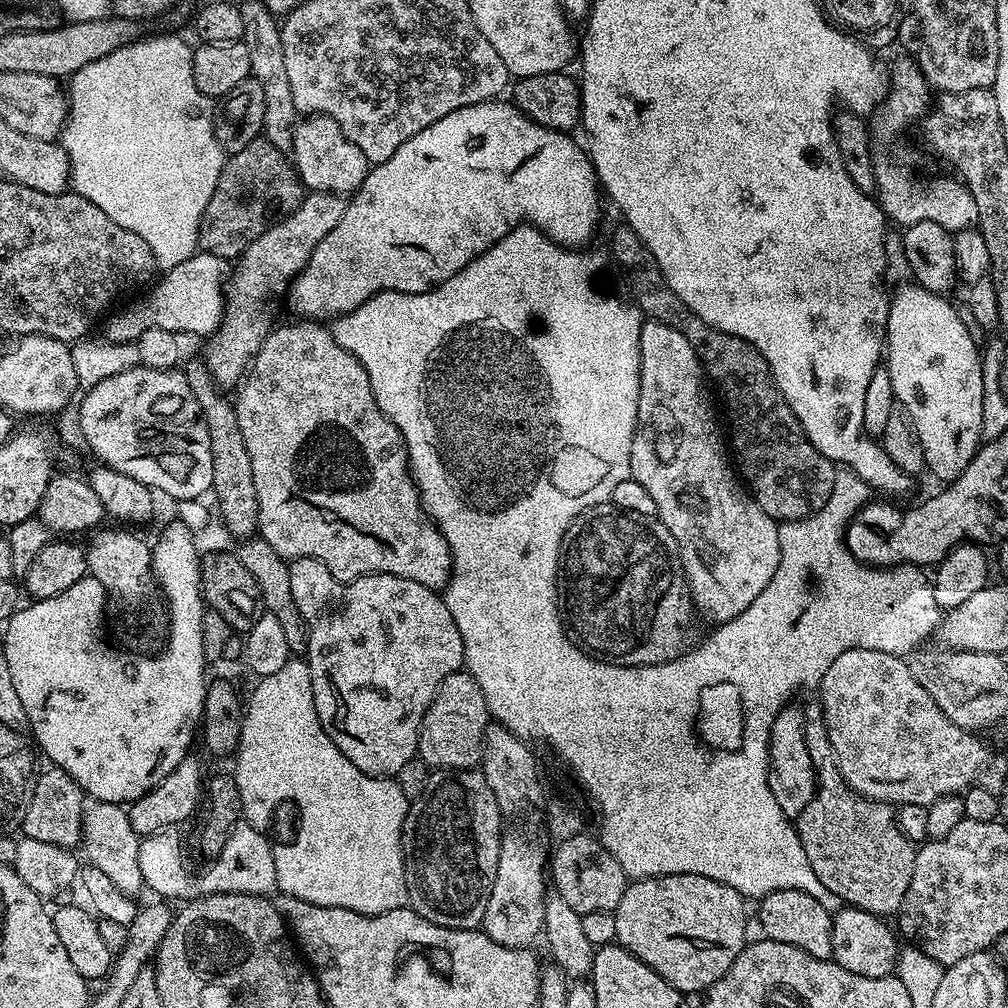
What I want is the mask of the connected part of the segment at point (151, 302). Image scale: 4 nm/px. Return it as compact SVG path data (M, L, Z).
M197 251L195 256L186 258L186 262L178 262L178 266L167 269L151 285L152 293L145 298L144 304L137 308L124 308L121 312L113 311L107 317L108 325L103 335L114 344L129 345L147 328L161 328L177 334L193 332L201 338L211 336L220 327L220 320L224 317L224 289L229 268L229 261L221 256Z

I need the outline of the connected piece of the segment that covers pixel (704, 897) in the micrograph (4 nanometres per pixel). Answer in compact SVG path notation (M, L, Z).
M670 874L633 880L622 894L622 902L618 902L616 911L612 913L615 943L634 954L634 958L646 962L650 970L657 972L682 994L703 994L710 986L714 986L714 982L718 982L718 978L722 978L722 974L730 970L730 966L734 966L745 946L748 916L744 913L744 904L745 897L738 890L698 874Z

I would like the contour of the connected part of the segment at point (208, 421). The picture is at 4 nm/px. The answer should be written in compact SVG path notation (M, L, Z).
M199 359L192 360L188 365L183 365L182 371L188 379L190 390L200 407L200 416L204 420L204 427L210 434L210 450L212 451L212 486L211 491L216 492L216 504L220 507L220 520L224 528L232 536L237 536L237 541L253 539L257 535L260 526L260 515L258 514L258 490L254 490L254 469L250 467L250 454L246 454L246 442L242 438L242 430L238 426L236 410L231 399L227 400L212 380L212 375L204 367Z

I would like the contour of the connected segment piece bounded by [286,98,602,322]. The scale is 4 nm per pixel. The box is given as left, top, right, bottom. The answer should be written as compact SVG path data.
M497 98L481 104L462 106L446 114L446 118L438 118L434 126L426 126L426 130L418 130L418 134L402 142L402 146L398 146L398 150L394 150L394 154L390 154L386 162L375 165L369 171L360 189L348 200L346 210L342 214L342 222L338 222L338 226L334 226L334 230L330 230L330 234L326 234L326 238L322 238L322 242L314 246L310 254L310 262L306 262L304 269L296 275L287 289L288 304L300 315L297 317L308 322L328 322L352 312L380 292L428 292L442 282L454 278L454 274L458 274L458 270L465 268L475 256L482 255L491 244L497 244L504 235L521 225L538 229L549 240L561 246L587 245L584 243L591 238L592 231L600 220L600 200L602 201L596 171L592 169L587 151L581 145L579 148L571 140L573 137L569 133L562 132L558 128L550 128L547 124L534 122L525 112L520 111L515 103L503 104L502 101L503 99Z

